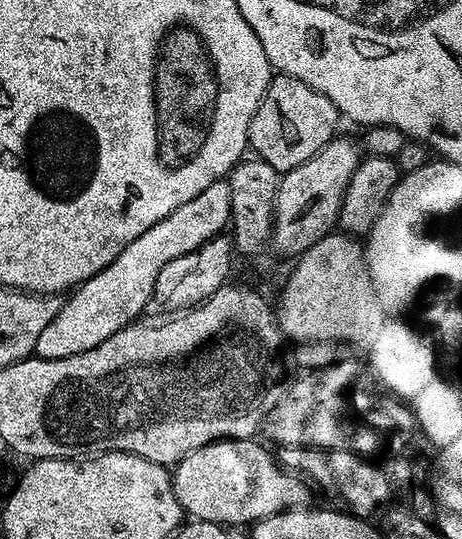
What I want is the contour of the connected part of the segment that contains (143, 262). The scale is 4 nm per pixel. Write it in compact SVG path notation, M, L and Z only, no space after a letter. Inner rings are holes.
M227 179L216 180L206 186L198 198L182 202L178 210L150 226L146 234L134 238L134 242L130 242L130 246L126 246L110 266L85 280L67 297L69 300L61 303L58 314L54 314L46 330L38 334L35 355L43 360L70 358L70 354L82 354L82 350L90 350L98 346L98 342L106 342L110 334L118 334L118 330L133 323L139 317L136 315L150 304L160 273L180 256L198 251L207 240L221 235L229 227L231 219Z

